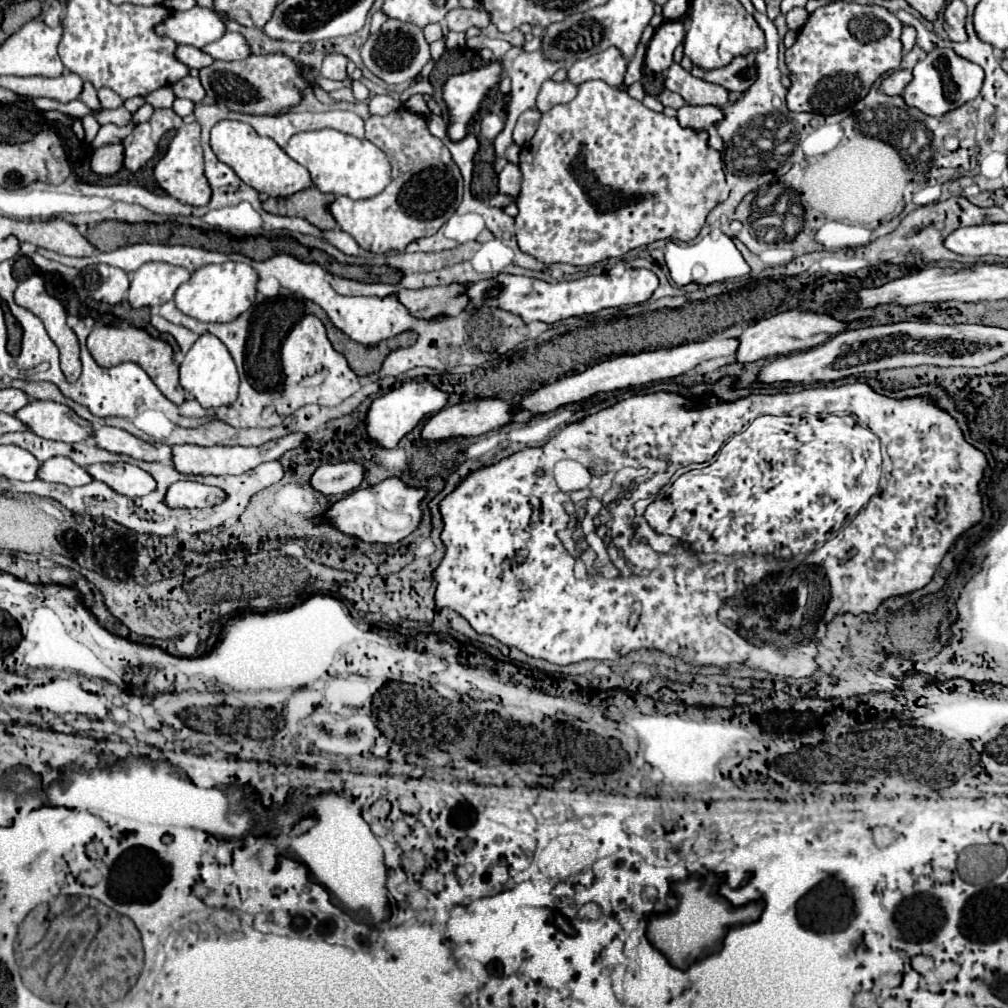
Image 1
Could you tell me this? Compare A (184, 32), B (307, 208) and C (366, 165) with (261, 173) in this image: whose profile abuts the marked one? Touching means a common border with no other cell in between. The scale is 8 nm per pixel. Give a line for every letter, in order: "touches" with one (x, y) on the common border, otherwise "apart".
A: apart
B: touches (287, 195)
C: touches (300, 165)

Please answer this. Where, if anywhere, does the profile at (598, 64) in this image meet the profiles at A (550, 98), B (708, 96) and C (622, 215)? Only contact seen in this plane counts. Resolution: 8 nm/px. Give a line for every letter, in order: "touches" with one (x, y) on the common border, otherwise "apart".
A: touches (572, 82)
B: apart
C: touches (602, 81)

